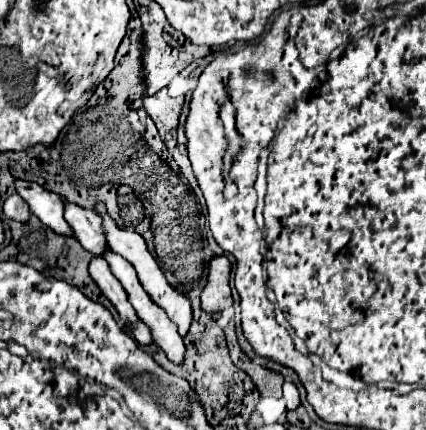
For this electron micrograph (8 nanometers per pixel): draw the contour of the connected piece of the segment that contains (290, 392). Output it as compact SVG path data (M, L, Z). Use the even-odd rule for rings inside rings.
M290 380L284 382L284 400L286 400L286 408L288 408L288 410L296 410L296 408L300 406L298 390L296 390L296 386L294 386Z

